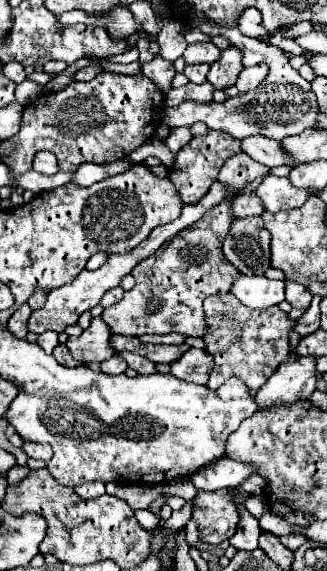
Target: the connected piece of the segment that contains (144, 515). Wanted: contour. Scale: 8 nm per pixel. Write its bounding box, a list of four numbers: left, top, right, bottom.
[136,510,160,532]

